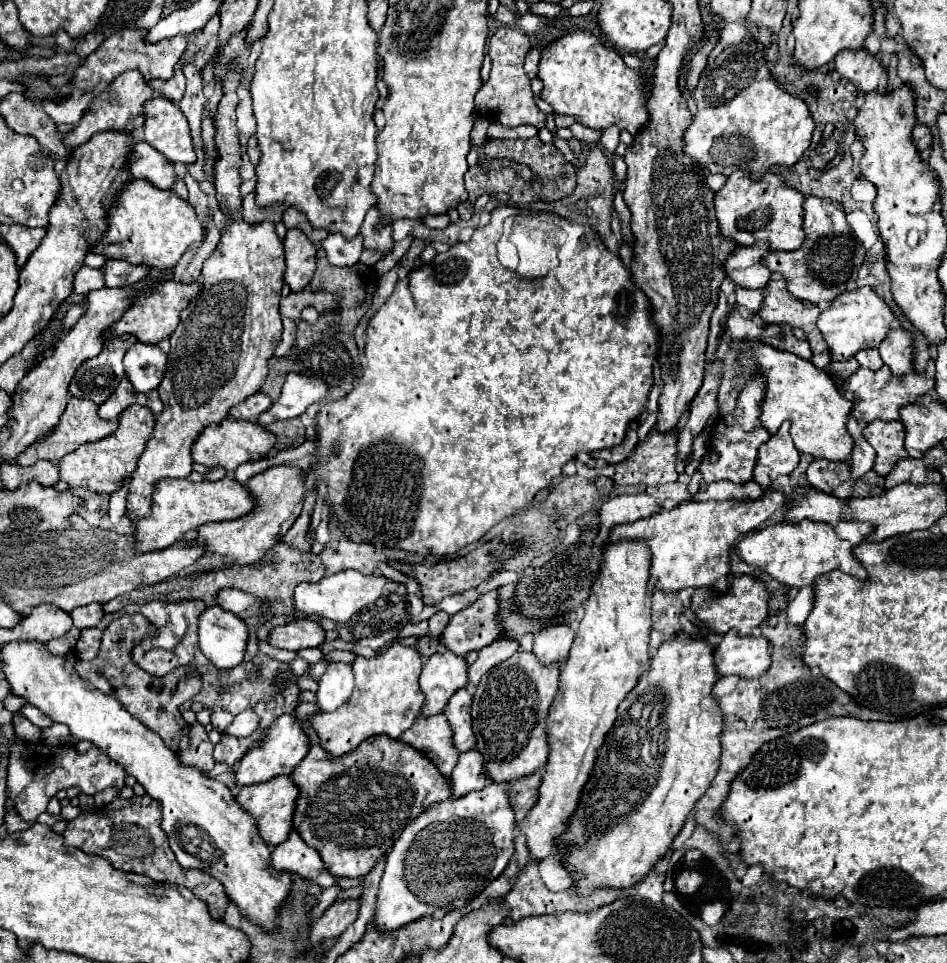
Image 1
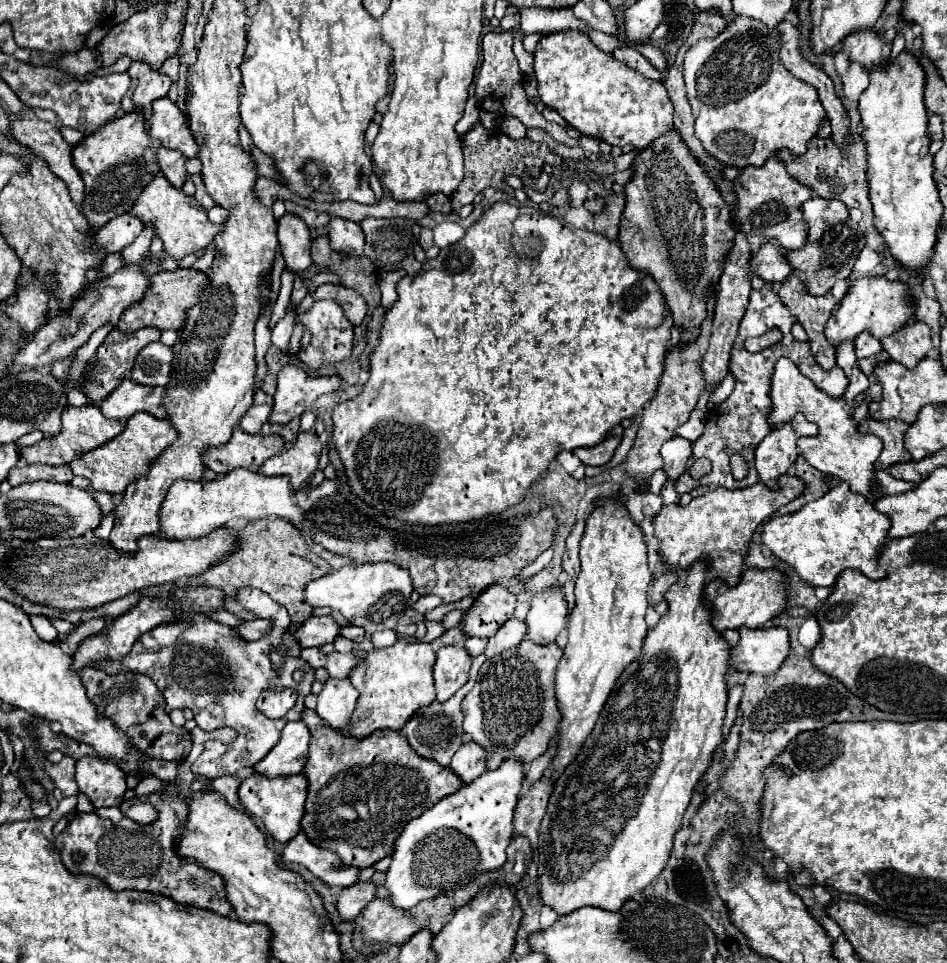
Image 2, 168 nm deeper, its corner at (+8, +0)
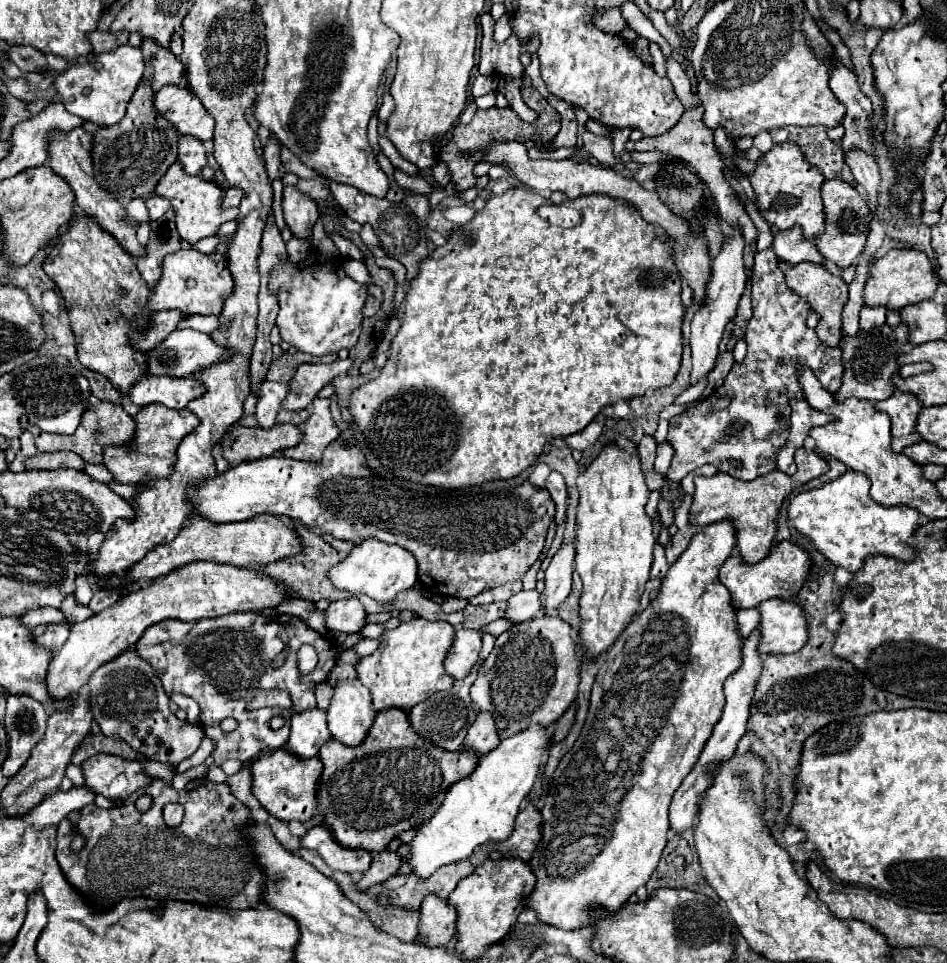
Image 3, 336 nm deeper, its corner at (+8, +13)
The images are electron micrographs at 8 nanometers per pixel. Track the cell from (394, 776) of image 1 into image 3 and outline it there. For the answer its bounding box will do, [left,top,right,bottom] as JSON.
[302,709,476,873]

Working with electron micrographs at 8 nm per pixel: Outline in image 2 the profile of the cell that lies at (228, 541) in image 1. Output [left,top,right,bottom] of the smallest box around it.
[260,430,320,490]

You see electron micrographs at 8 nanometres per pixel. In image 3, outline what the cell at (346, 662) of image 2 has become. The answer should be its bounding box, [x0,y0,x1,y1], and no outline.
[352,639,378,657]

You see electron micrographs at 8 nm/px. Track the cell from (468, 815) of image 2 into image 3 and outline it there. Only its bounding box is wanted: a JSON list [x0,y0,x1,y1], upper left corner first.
[410,727,550,879]

